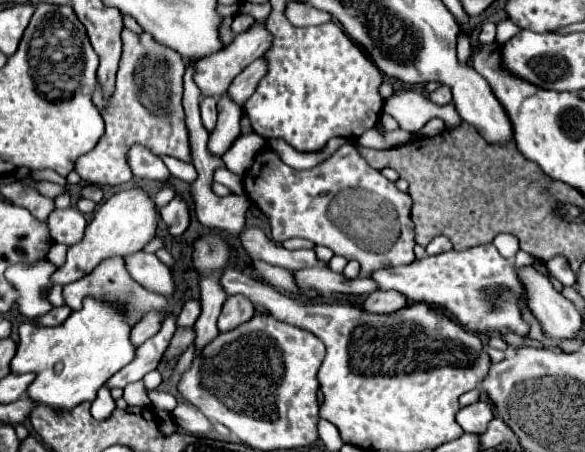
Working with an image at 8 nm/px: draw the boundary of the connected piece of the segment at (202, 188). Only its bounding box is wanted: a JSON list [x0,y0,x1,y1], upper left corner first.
[182,58,251,236]

